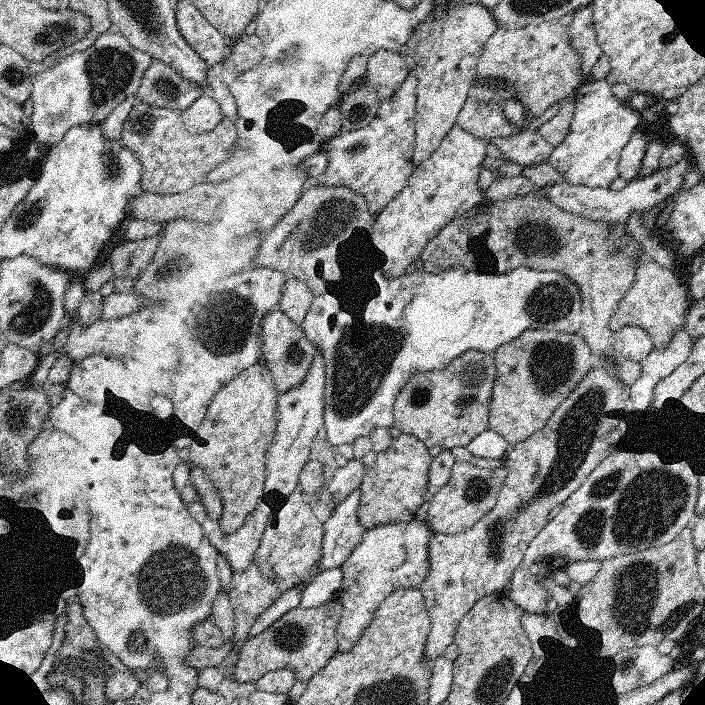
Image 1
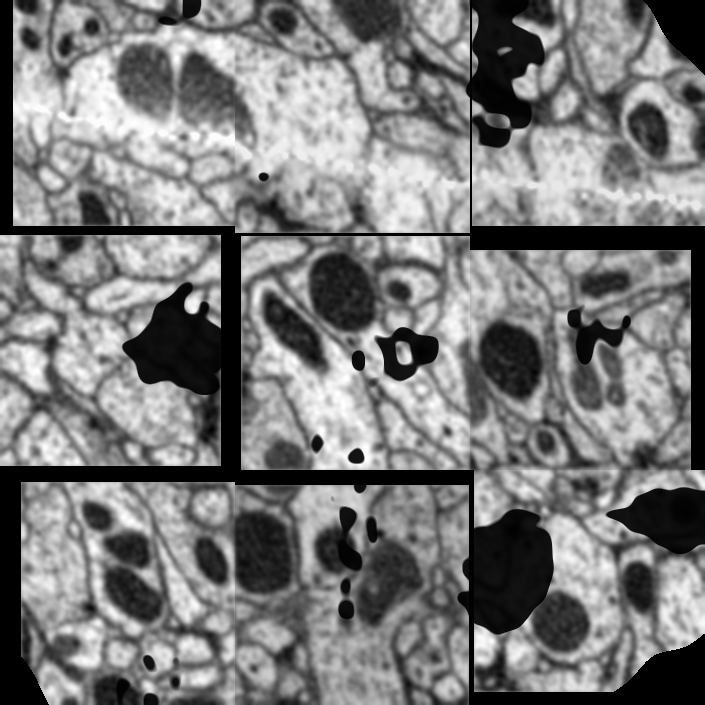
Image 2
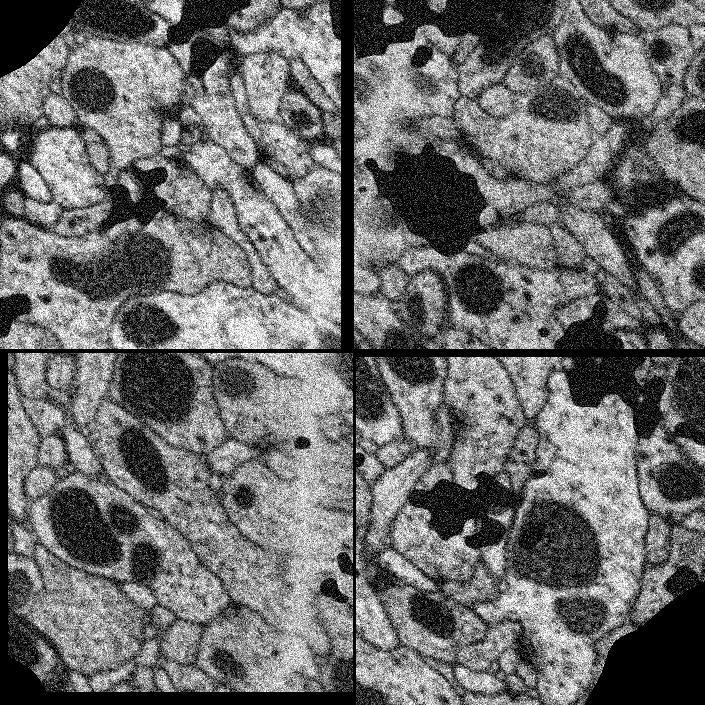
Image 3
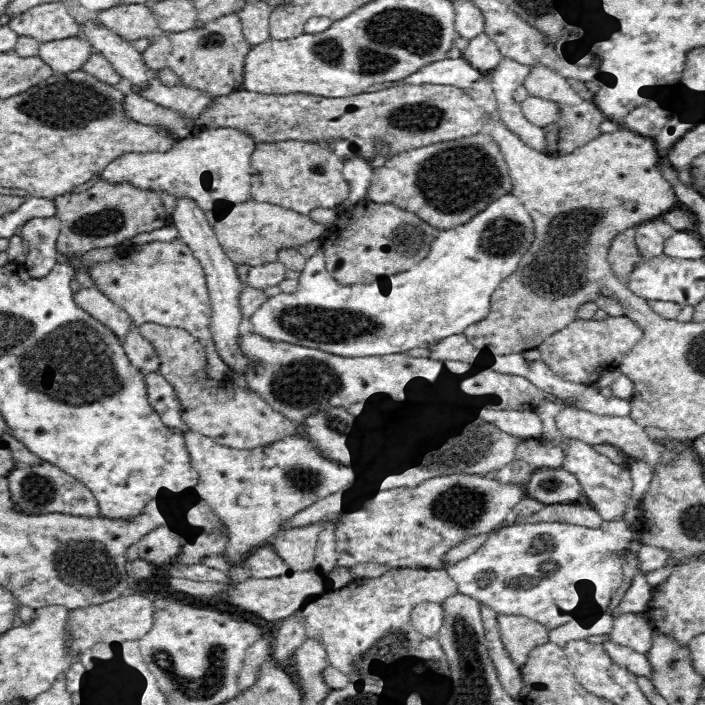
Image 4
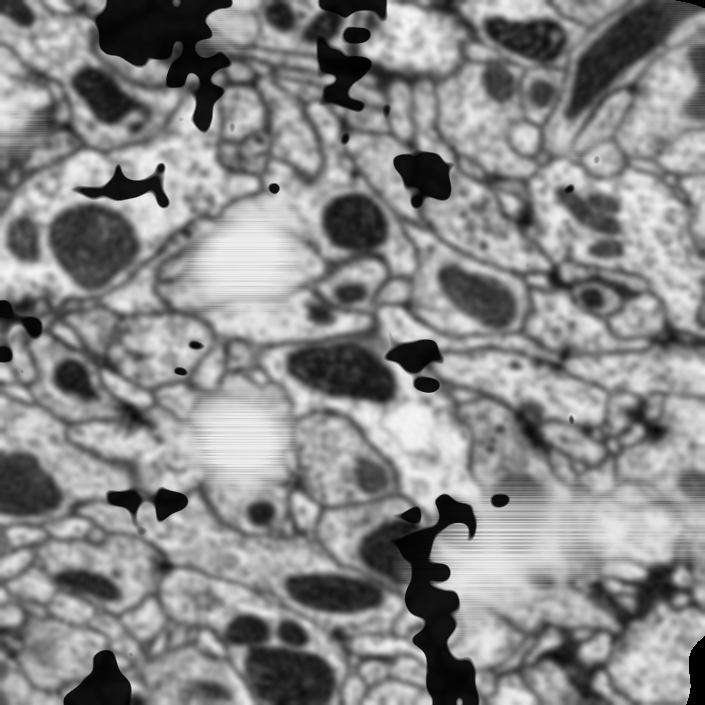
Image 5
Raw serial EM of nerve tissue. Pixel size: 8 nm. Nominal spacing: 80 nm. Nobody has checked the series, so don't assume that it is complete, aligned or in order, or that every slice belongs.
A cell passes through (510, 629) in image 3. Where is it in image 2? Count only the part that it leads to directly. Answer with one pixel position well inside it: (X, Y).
(72, 161)

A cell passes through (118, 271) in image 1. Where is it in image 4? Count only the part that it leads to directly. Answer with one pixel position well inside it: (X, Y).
(264, 564)

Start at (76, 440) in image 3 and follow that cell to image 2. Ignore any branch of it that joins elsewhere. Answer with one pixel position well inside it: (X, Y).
(191, 609)

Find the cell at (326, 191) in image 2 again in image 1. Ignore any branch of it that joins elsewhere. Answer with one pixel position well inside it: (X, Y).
(231, 444)

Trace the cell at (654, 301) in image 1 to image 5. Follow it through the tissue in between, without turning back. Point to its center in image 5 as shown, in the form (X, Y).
(487, 640)

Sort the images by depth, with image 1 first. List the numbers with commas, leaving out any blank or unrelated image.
1, 5, 3, 4, 2

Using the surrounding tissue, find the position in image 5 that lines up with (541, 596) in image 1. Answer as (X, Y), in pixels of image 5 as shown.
(179, 603)

